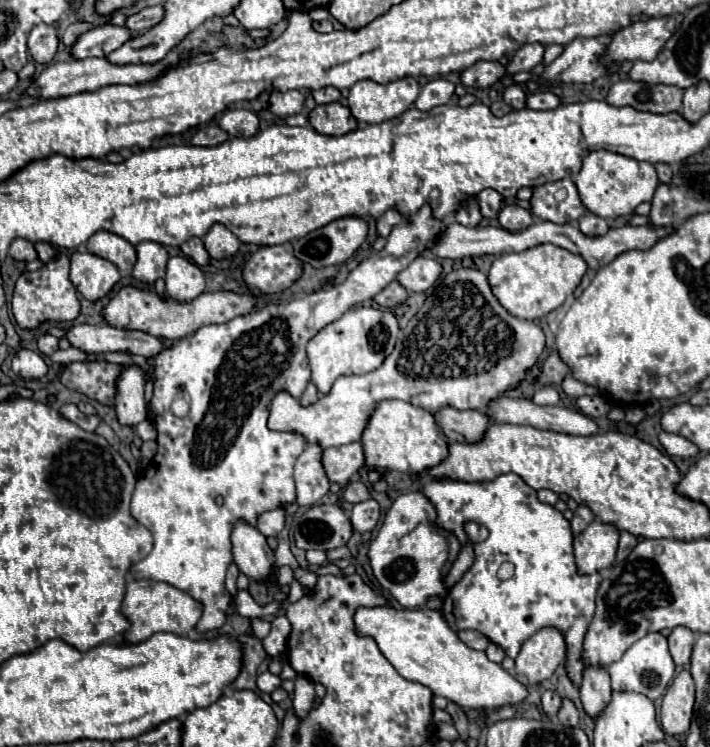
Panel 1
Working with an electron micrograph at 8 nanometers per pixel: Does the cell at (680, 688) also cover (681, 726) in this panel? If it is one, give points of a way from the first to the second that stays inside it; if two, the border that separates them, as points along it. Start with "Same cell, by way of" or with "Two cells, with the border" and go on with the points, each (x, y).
Same cell, by way of (680, 720)

